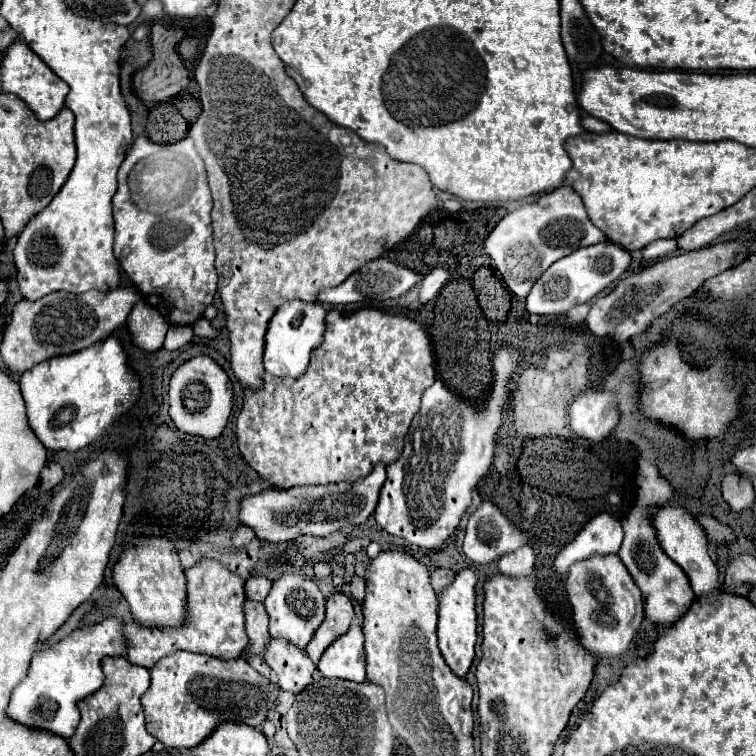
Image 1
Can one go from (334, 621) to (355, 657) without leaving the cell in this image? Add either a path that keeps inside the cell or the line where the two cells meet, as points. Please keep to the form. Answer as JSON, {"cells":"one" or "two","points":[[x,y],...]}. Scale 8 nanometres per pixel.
{"cells":"two","points":[[316,663],[319,663],[321,656],[324,656],[327,648],[335,640],[347,634],[351,629],[352,623],[354,623]]}

